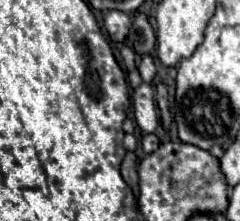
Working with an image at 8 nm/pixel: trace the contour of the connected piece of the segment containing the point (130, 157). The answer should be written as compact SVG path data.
M128 152L128 154L124 156L120 172L122 172L124 182L126 182L130 188L136 190L136 188L138 188L138 174L136 174L136 156L134 156L132 152Z

